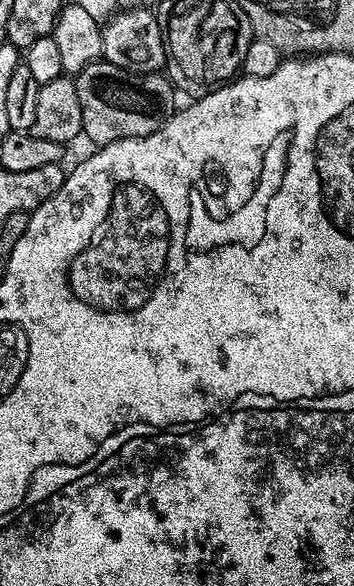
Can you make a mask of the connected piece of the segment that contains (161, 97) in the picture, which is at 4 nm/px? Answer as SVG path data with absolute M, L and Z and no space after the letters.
M97 61L91 63L80 74L75 76L76 88L78 89L78 101L82 101L82 132L83 138L89 139L92 145L117 143L123 139L141 139L150 133L154 133L164 122L174 114L172 107L172 95L174 87L171 82L164 80L165 76L160 73L151 75L138 75L134 71L127 71L113 63Z

